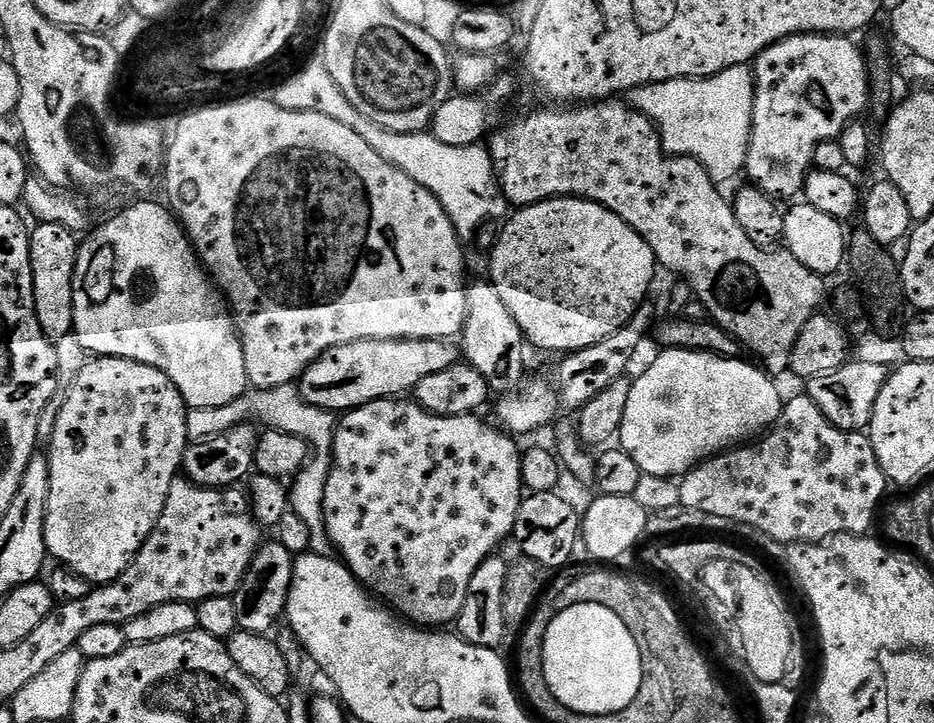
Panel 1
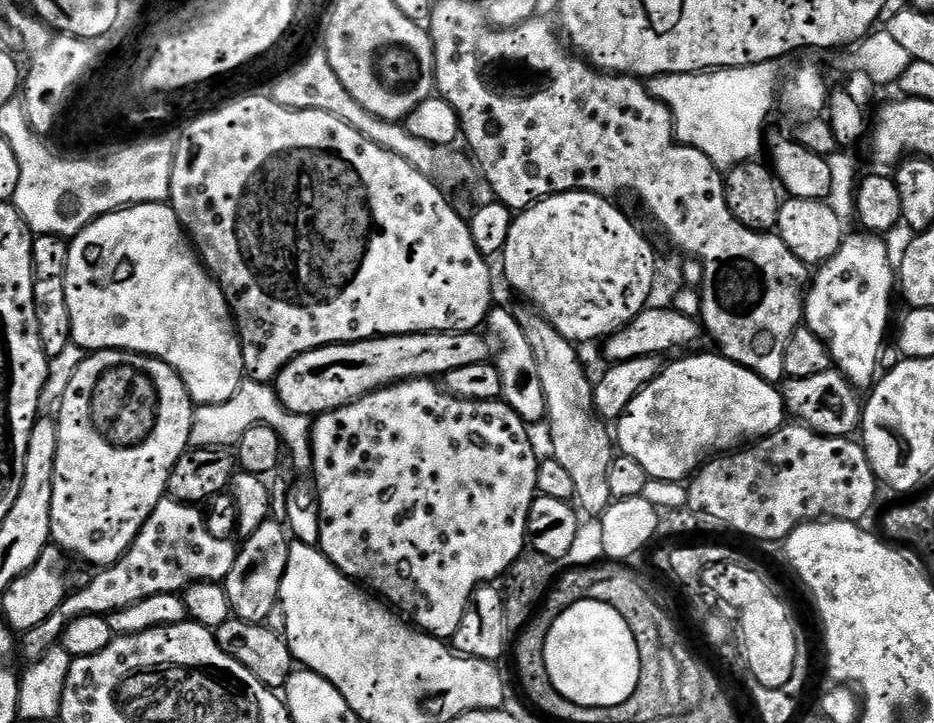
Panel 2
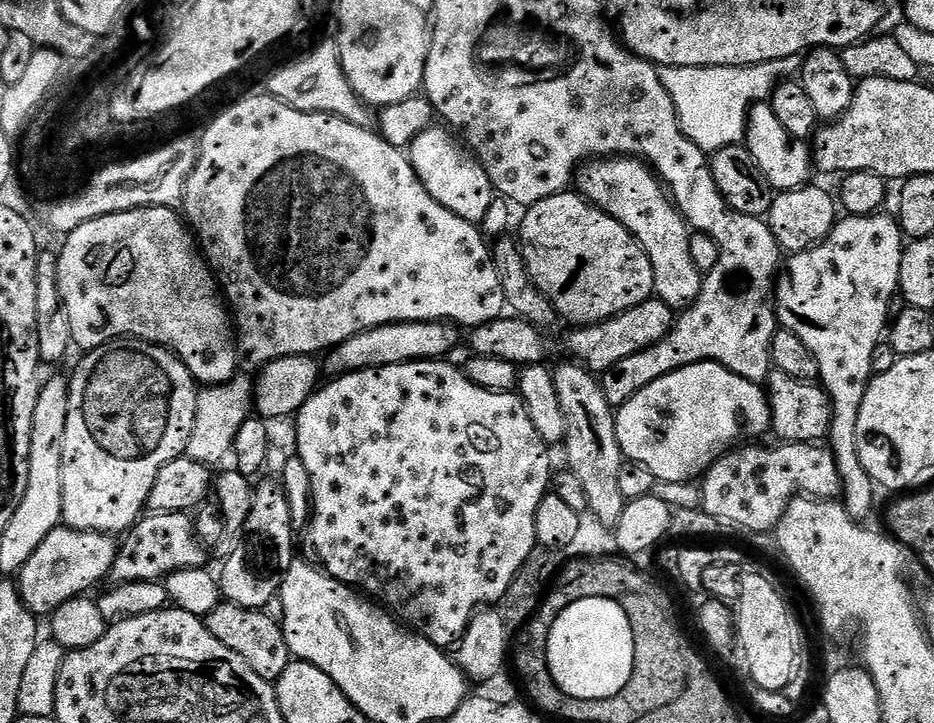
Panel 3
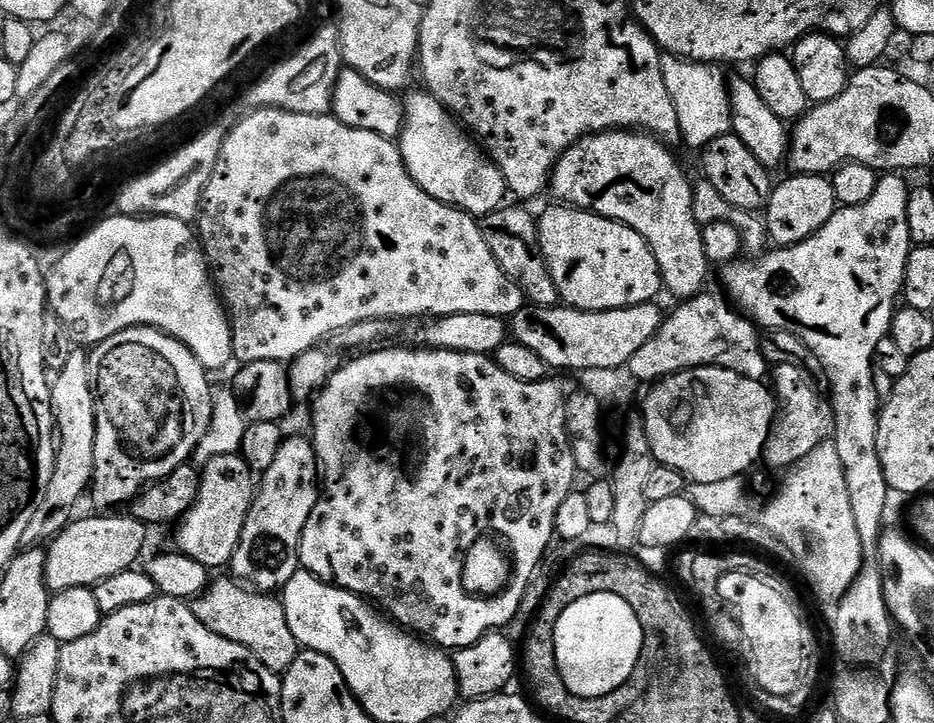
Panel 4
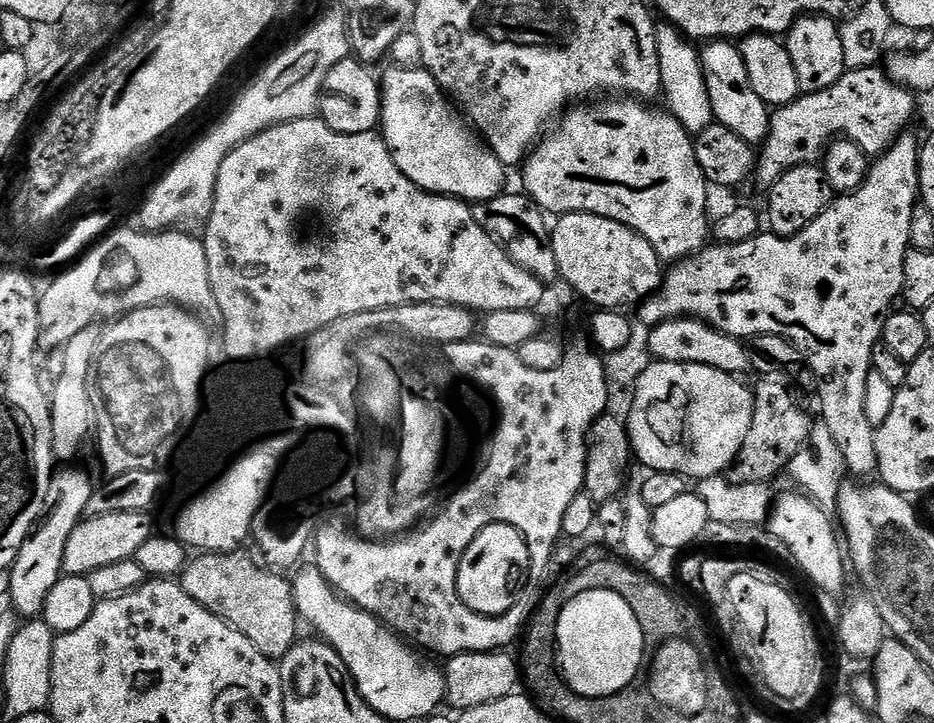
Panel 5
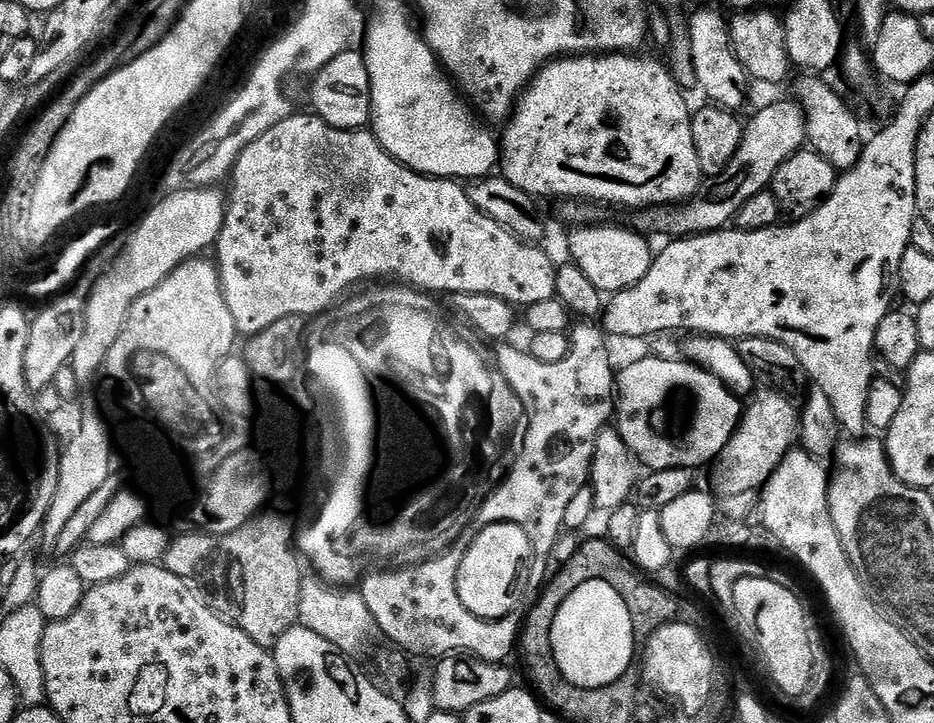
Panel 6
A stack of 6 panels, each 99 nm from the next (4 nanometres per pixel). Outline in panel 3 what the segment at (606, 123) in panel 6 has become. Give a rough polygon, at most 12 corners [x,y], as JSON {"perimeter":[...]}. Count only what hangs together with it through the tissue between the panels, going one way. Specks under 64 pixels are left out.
{"perimeter":[[643,160],[579,169],[579,195],[640,243],[655,299],[691,308],[693,229]]}

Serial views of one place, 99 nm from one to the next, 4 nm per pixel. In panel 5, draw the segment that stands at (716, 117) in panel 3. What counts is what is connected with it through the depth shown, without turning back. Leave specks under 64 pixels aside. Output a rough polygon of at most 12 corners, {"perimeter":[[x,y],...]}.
{"perimeter":[[657,23],[667,111],[689,134],[714,122],[699,51]]}

